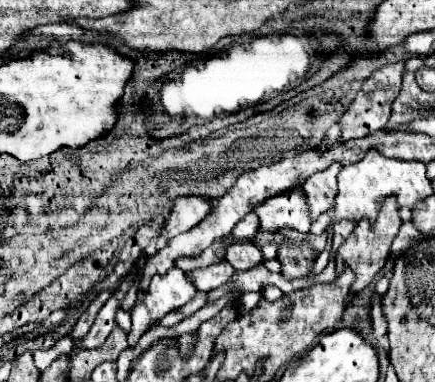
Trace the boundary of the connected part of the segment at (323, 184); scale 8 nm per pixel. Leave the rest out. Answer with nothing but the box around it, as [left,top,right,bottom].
[303,165,341,221]

